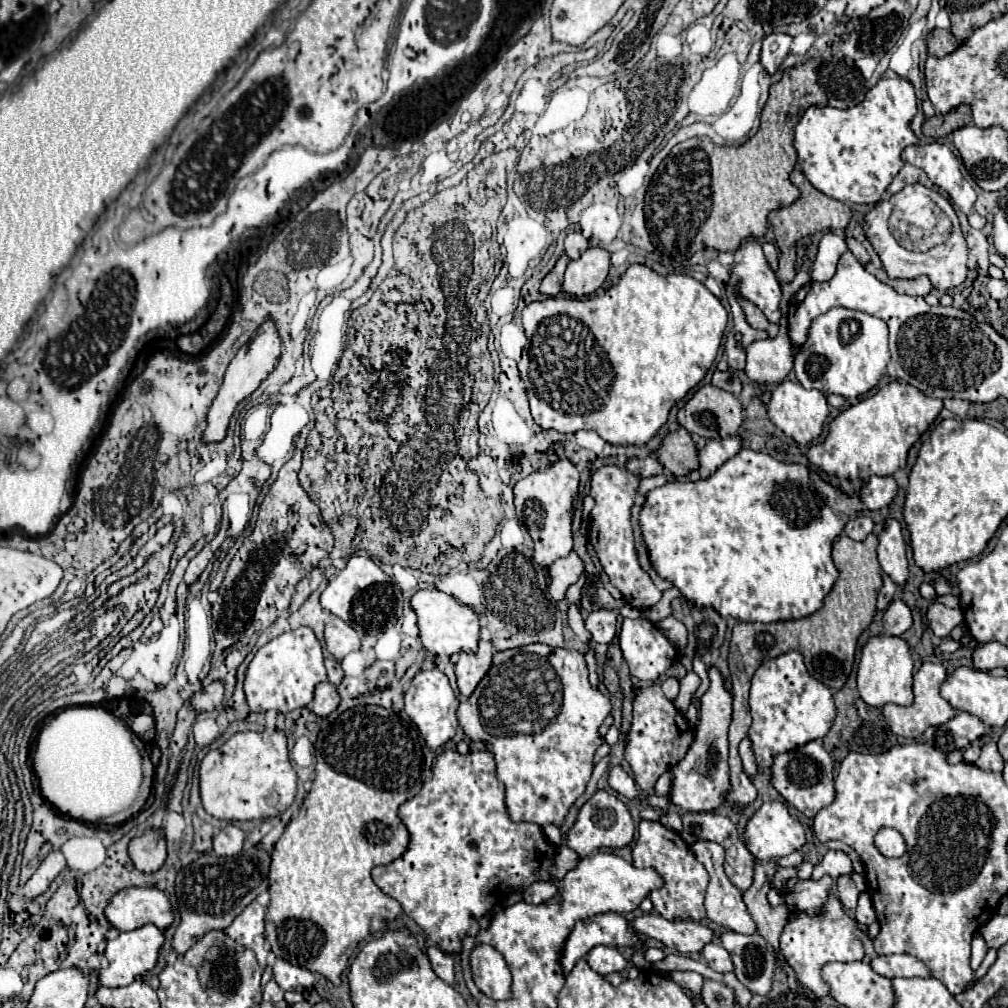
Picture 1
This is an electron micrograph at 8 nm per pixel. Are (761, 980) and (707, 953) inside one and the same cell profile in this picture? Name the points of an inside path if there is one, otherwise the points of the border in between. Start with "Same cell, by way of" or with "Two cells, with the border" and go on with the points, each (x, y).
Two cells, with the border (717, 941), (720, 942), (720, 944), (728, 951), (728, 954), (731, 955), (731, 959), (734, 965), (733, 971)

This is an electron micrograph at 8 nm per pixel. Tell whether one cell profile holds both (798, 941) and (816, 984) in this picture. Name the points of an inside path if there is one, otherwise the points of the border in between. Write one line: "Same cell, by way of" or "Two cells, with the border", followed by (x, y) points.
Same cell, by way of (812, 964)

